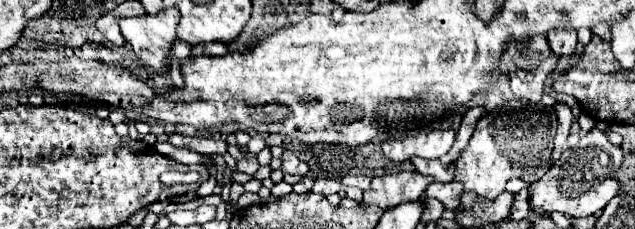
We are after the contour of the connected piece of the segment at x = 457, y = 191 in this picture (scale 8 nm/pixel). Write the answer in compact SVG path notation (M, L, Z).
M433 182L433 184L427 186L425 196L437 198L437 200L445 206L445 210L455 210L457 204L459 204L461 192L463 192L463 188L461 188L461 184L457 184L457 182L453 182L453 184L435 184L435 182Z

